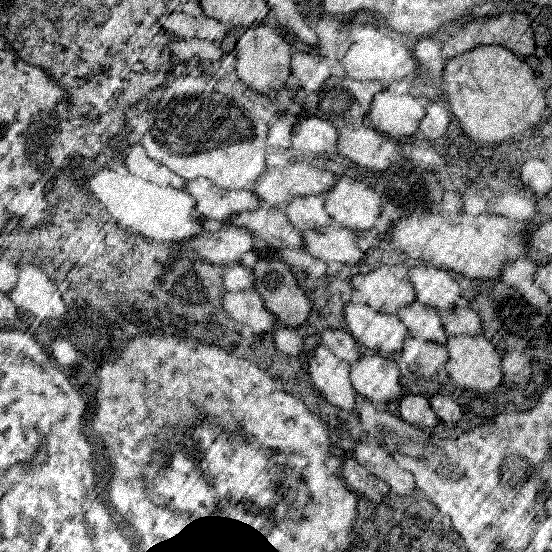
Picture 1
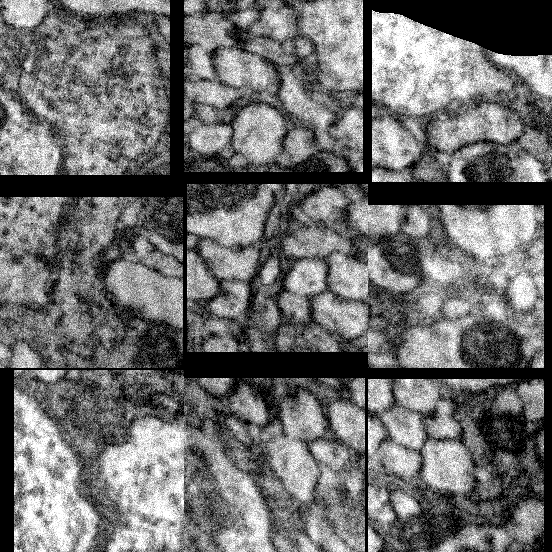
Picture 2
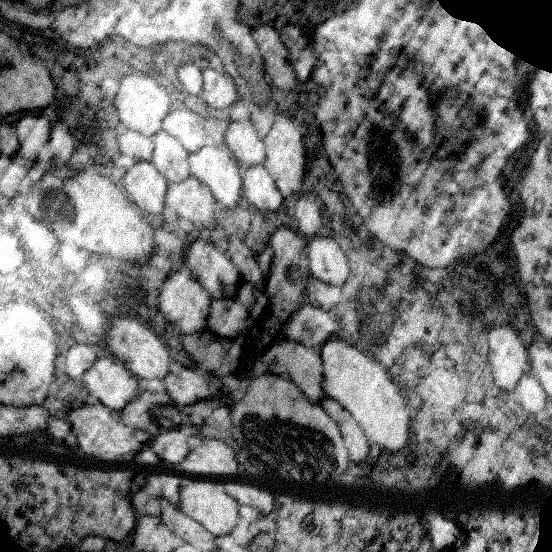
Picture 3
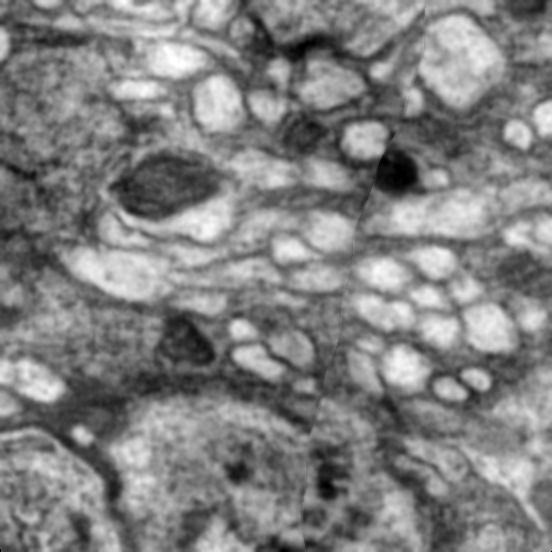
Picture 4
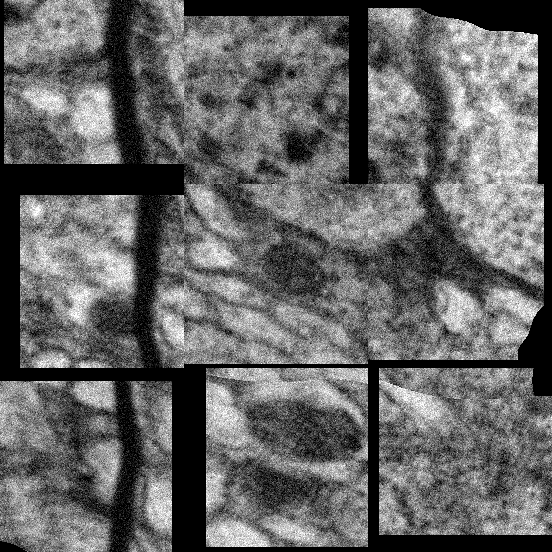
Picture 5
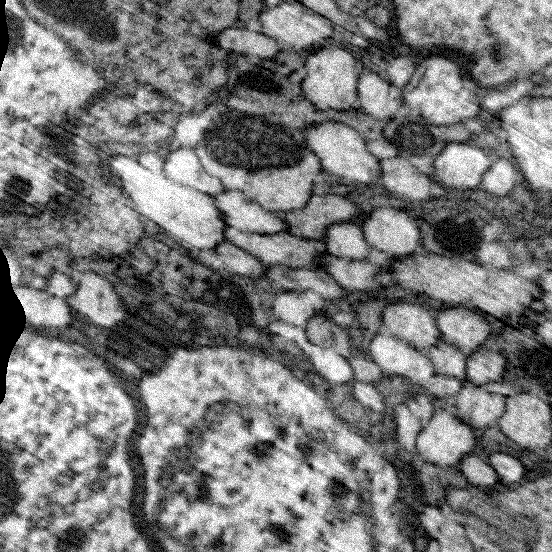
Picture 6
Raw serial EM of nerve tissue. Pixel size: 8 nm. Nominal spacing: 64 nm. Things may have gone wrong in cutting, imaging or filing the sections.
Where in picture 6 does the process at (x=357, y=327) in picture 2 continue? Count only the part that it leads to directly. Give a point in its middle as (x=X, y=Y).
(x=353, y=275)

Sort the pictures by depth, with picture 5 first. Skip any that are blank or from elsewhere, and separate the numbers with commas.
5, 6, 4, 1, 3, 2

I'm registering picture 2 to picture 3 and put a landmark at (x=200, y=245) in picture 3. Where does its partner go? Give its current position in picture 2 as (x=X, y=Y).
(x=350, y=325)

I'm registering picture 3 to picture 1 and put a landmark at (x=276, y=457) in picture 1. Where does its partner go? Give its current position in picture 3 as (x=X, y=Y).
(x=365, y=104)

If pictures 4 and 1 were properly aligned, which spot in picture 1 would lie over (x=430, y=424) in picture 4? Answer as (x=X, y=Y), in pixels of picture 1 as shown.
(x=394, y=443)

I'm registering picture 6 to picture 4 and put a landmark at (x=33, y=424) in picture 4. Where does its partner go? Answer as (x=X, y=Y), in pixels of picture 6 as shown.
(x=86, y=343)

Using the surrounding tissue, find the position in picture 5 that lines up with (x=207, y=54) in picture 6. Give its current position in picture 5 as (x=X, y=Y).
(x=336, y=521)

